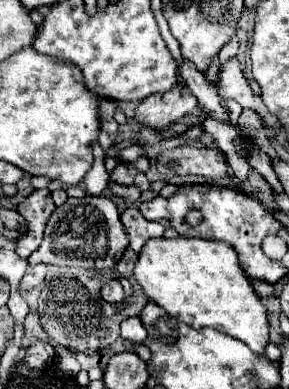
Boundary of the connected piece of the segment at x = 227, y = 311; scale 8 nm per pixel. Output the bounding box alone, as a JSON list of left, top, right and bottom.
[134,238,268,354]

